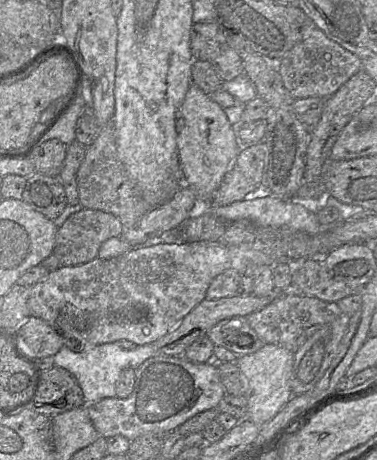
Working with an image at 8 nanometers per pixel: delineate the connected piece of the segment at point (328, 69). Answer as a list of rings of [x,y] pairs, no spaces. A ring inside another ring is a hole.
[[[312,26],[305,38],[279,60],[279,73],[283,84],[294,99],[327,98],[360,69],[361,60],[355,54],[328,38],[315,26]]]

